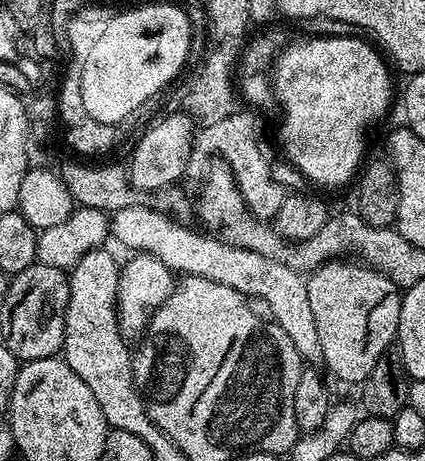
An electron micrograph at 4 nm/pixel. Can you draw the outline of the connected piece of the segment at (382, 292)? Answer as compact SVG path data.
M332 260L310 271L307 278L309 304L313 308L313 324L317 324L317 336L321 336L322 365L328 366L343 382L361 384L373 372L373 364L396 341L399 333L399 317L403 296L401 288L393 284L381 272L355 260Z

